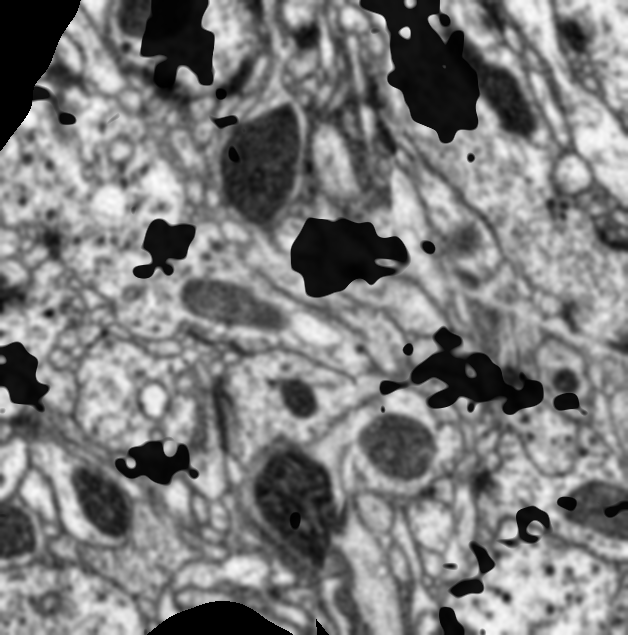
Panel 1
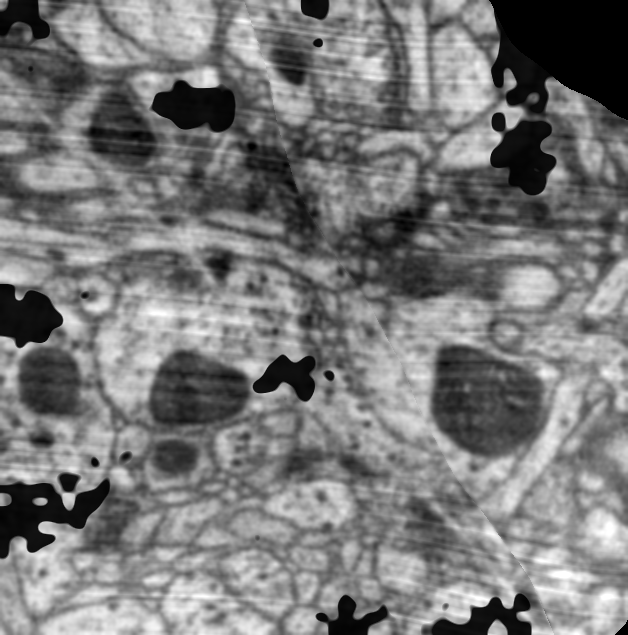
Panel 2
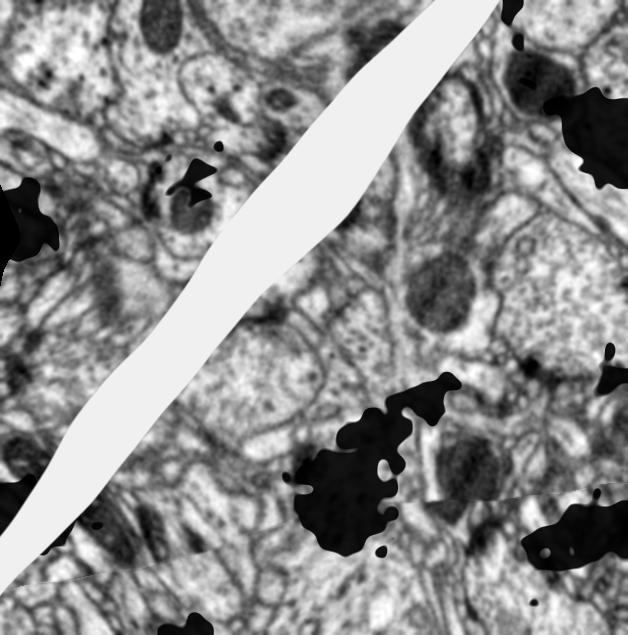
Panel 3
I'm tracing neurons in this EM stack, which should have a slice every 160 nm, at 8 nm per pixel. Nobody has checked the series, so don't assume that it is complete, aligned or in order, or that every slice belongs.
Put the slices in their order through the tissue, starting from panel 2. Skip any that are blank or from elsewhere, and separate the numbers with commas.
2, 1, 3

